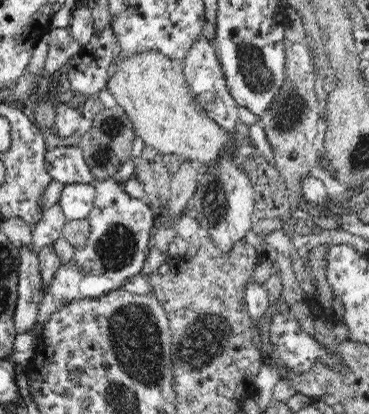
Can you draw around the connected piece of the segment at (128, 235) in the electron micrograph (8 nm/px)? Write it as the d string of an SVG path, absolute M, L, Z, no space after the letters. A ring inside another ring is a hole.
M113 179L95 181L96 195L88 216L90 236L85 247L77 249L72 262L61 265L42 290L37 322L46 323L50 316L72 300L99 299L113 290L121 289L129 276L141 272L148 258L149 232L159 219L145 199L135 199L125 193L123 185Z

